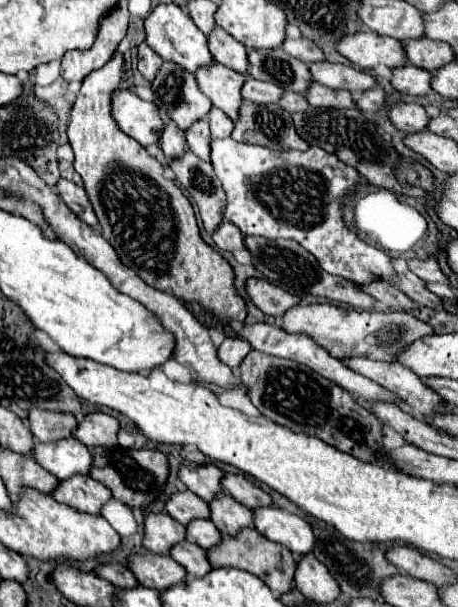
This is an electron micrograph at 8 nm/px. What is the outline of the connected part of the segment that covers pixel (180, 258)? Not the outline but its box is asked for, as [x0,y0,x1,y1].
[67,51,247,323]

